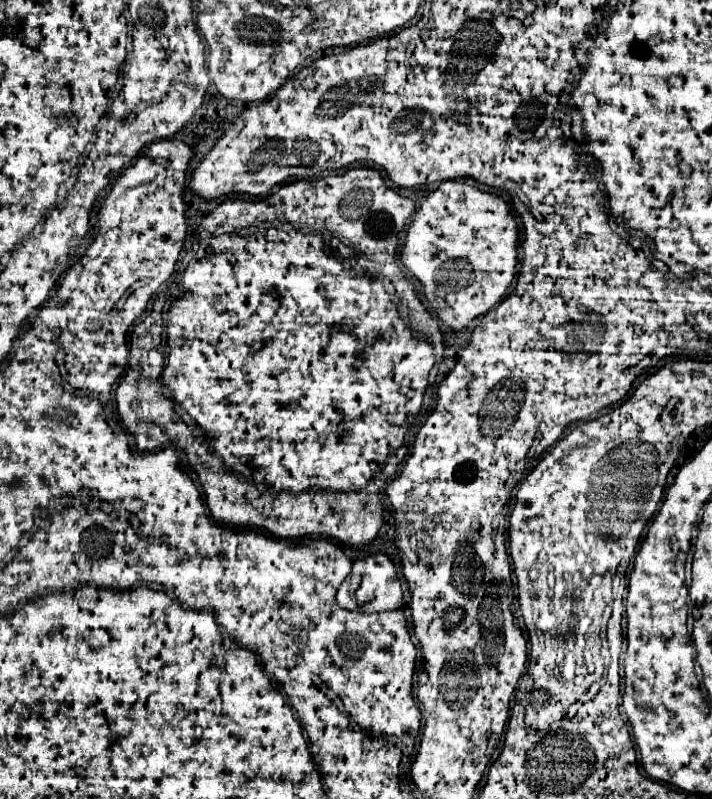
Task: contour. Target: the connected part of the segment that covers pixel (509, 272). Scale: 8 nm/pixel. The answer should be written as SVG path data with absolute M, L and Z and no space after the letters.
M444 181L424 199L420 209L414 213L400 249L400 261L420 281L424 295L436 311L438 319L446 321L446 327L458 333L472 319L484 315L504 299L510 283L516 277L516 241L516 221L504 199L492 193L484 193L462 181Z

